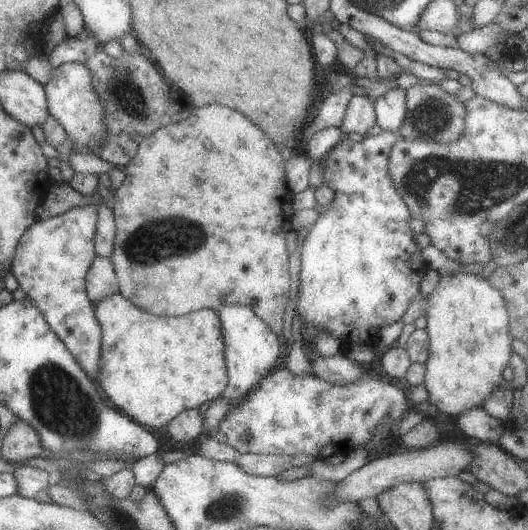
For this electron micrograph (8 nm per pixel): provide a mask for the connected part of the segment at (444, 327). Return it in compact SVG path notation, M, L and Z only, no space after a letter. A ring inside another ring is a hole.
M441 269L437 273L439 274L439 280L433 291L426 296L426 310L423 316L426 316L427 321L425 324L425 330L428 336L428 355L424 362L424 375L423 375L423 386L427 391L427 402L433 404L439 412L447 414L447 416L459 416L462 412L469 411L477 406L481 407L481 404L495 391L499 388L499 384L503 380L501 378L501 372L508 365L509 358L511 358L511 341L512 339L508 333L508 314L506 313L506 308L501 298L500 292L488 281L488 279L481 278L479 275L455 272L450 273L451 270Z

